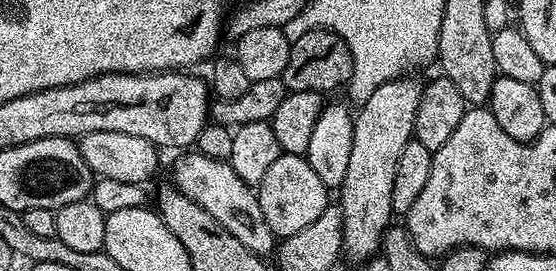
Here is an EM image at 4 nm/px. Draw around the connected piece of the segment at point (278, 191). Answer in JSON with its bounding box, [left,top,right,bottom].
[256,154,328,239]

